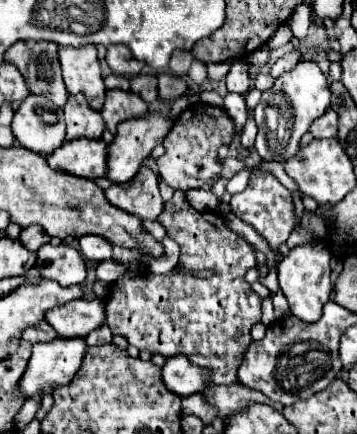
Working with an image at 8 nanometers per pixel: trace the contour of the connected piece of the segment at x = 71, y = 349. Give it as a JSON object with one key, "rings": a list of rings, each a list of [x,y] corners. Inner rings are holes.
{"rings":[[[54,339],[50,343],[36,343],[32,349],[28,367],[24,371],[24,377],[20,377],[20,381],[18,381],[20,397],[32,399],[36,393],[46,391],[48,387],[68,385],[68,381],[72,381],[72,377],[80,369],[84,353],[86,353],[84,339]]]}

